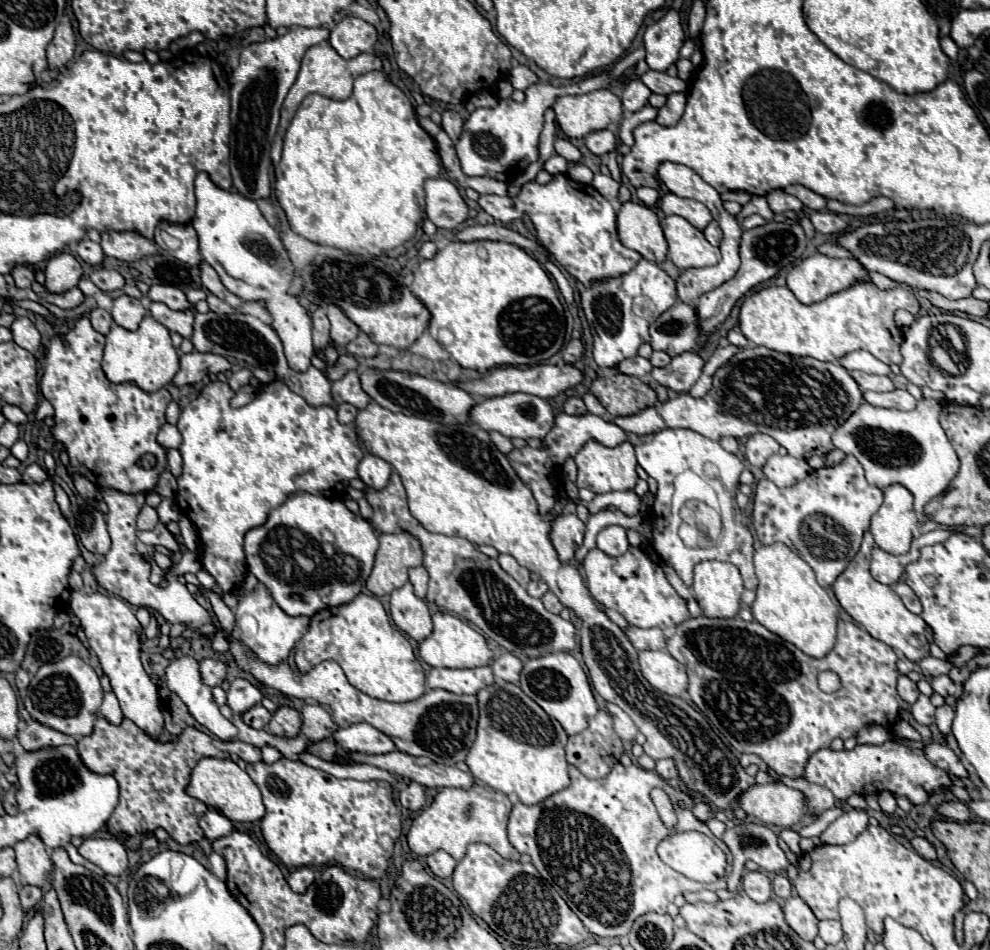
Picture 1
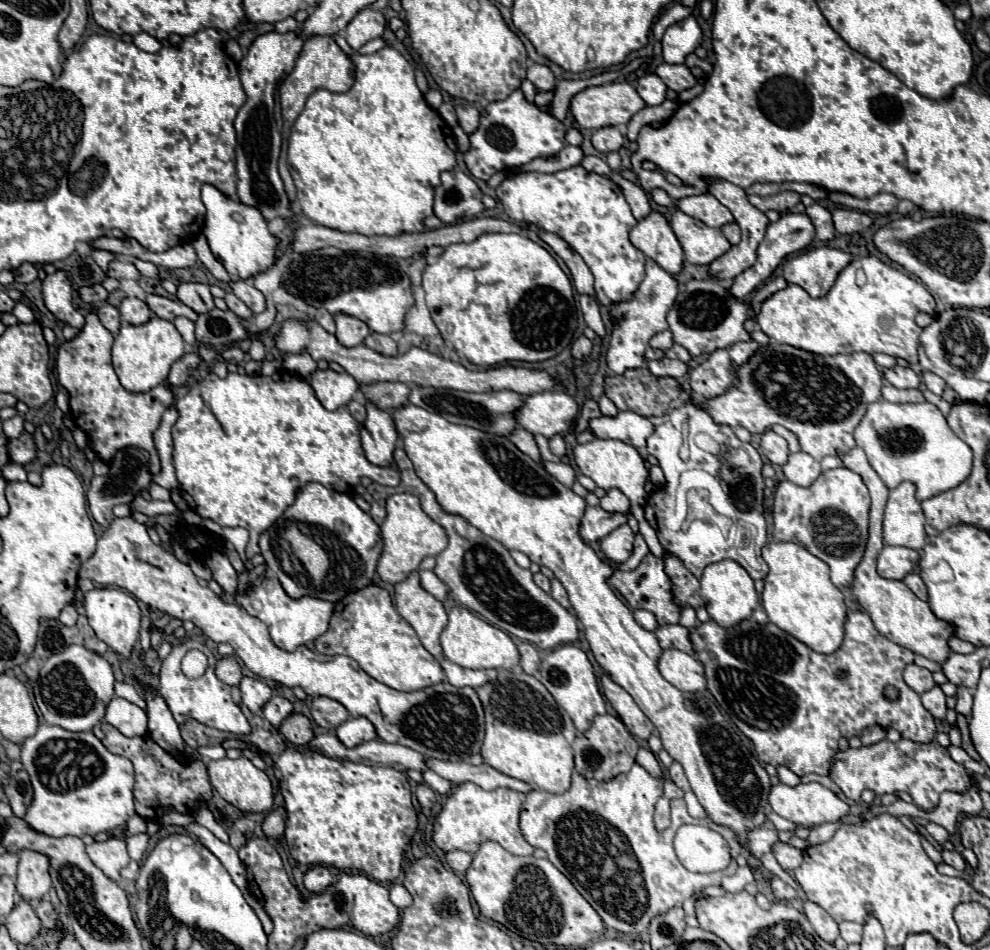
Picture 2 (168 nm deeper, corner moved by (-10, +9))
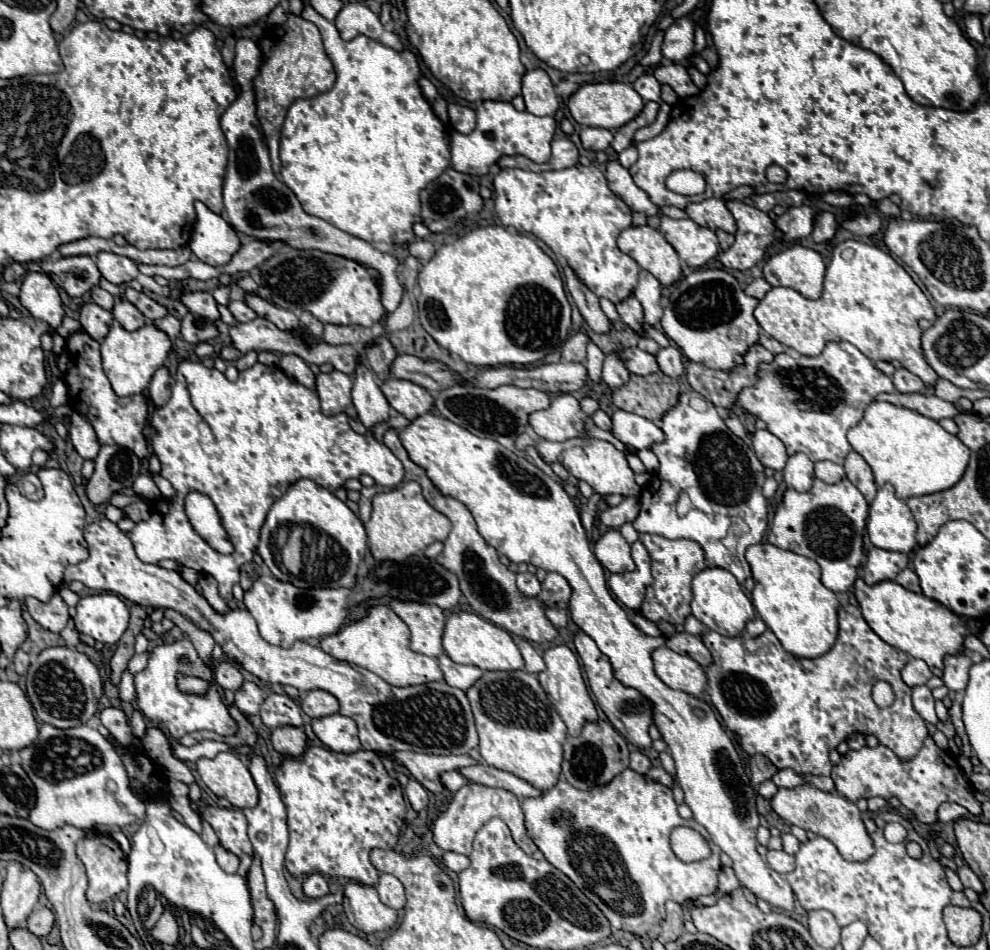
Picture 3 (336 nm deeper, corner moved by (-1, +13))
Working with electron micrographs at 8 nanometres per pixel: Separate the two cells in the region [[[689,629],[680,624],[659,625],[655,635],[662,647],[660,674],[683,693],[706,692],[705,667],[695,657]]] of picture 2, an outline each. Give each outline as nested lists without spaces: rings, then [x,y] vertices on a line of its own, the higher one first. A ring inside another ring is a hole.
[[[680,624],[676,625],[659,625],[655,635],[660,643],[662,650],[676,649],[684,651],[689,655],[695,656],[692,641],[690,639],[689,629]]]
[[[665,649],[658,660],[660,674],[683,693],[706,692],[705,667],[695,656],[676,649]]]

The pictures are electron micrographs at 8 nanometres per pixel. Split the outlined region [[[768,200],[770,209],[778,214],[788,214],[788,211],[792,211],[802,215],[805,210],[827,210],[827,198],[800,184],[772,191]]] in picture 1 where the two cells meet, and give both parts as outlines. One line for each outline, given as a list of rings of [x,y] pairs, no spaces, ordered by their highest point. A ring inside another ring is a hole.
[[[800,184],[790,185],[790,187],[784,189],[784,192],[791,194],[791,196],[797,196],[798,200],[804,204],[806,211],[827,210],[827,198],[813,192],[810,188],[806,188],[806,186]]]
[[[778,189],[770,192],[768,195],[769,207],[774,213],[788,214],[788,211],[804,214],[805,206],[797,196],[791,196],[784,192],[784,189]]]

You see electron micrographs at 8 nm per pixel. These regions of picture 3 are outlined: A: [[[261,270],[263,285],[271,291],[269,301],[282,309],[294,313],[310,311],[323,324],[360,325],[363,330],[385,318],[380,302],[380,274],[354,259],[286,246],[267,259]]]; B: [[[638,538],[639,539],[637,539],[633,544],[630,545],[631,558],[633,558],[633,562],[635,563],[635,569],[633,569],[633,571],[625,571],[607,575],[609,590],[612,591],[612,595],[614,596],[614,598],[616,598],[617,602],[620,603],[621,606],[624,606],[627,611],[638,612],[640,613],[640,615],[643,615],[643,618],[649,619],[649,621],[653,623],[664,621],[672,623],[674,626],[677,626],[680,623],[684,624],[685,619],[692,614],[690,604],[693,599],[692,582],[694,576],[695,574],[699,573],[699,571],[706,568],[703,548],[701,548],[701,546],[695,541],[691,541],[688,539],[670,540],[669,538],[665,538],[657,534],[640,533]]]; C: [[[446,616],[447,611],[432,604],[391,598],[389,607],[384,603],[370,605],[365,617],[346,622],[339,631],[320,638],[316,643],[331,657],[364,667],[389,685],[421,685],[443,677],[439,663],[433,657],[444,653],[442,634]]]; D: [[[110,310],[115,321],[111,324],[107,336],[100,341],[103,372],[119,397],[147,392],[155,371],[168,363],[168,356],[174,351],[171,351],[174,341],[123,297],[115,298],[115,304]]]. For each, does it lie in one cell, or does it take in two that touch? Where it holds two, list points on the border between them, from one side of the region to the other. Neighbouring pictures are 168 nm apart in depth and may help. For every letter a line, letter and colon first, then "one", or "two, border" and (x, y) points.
A: one
B: two, border (639, 539), (649, 556), (652, 582), (645, 589), (638, 612)
C: two, border (390, 606), (409, 631), (409, 645), (415, 651), (432, 657)
D: two, border (115, 321), (128, 330), (134, 330), (149, 321)

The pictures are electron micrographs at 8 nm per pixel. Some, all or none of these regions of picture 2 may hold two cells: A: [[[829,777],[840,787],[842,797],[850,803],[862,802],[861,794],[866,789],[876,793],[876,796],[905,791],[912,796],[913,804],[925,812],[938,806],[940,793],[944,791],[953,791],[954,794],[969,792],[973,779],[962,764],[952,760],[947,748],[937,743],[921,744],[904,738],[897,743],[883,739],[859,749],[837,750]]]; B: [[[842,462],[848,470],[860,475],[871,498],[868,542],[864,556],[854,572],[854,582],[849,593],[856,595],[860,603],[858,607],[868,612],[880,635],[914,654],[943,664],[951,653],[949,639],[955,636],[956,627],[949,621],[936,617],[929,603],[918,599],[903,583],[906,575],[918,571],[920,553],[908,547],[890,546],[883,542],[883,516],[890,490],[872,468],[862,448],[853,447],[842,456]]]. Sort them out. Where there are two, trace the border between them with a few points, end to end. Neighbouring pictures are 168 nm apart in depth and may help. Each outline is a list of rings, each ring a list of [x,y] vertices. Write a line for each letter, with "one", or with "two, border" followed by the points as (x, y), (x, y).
A: one
B: two, border (885, 544), (877, 555), (876, 571), (885, 578), (902, 580)

